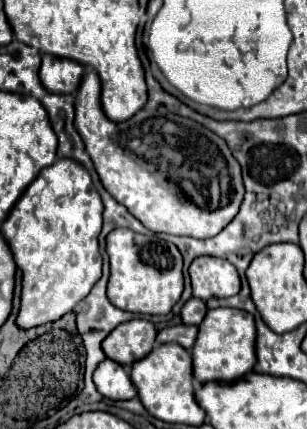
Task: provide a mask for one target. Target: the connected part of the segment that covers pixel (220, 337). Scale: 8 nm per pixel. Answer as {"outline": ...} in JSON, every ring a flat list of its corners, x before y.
{"outline":[[210,309,204,321,198,325,198,337,192,347,194,379,200,383,240,379,256,363,254,339,256,327,254,317,250,313,240,309]]}

